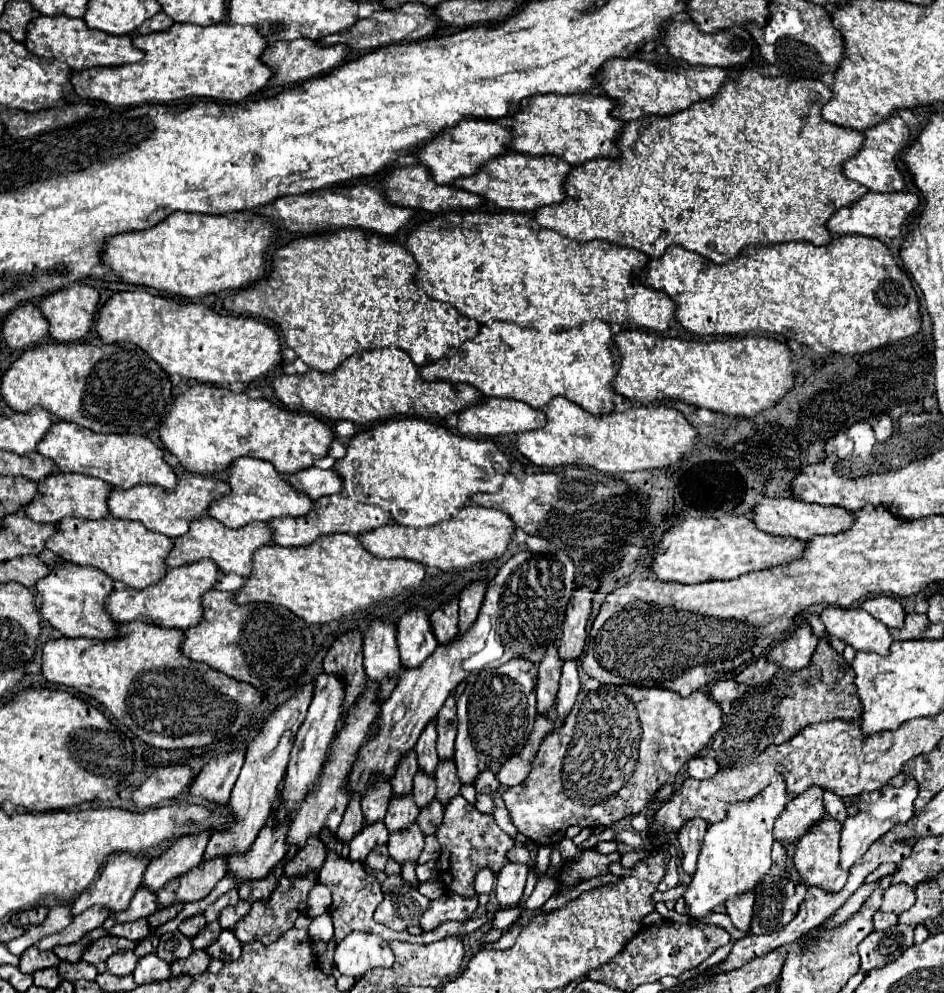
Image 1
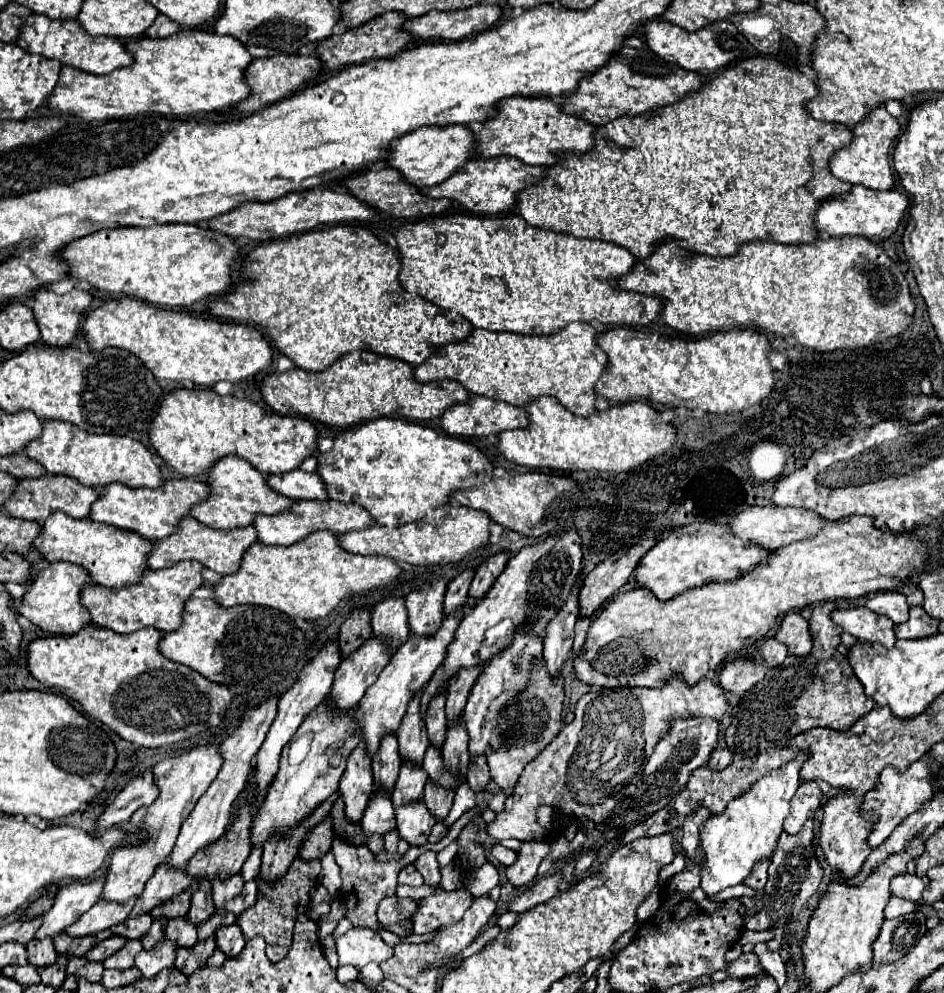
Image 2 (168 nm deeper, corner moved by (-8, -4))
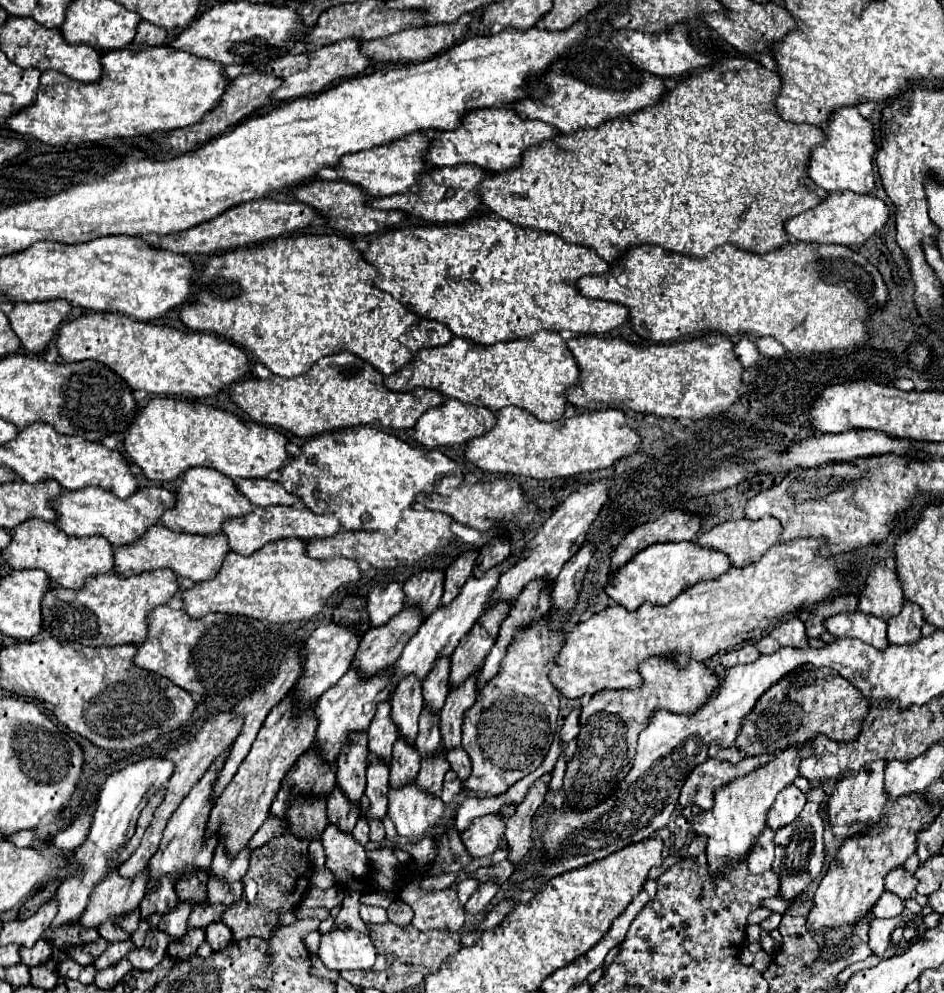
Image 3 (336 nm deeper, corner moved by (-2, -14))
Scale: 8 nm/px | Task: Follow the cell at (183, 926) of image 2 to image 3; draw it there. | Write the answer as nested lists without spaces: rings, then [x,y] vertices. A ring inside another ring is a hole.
[[[179,903],[171,913],[161,917],[159,929],[163,933],[167,933],[171,939],[183,939],[185,931],[187,931],[187,917],[191,913],[189,903]]]

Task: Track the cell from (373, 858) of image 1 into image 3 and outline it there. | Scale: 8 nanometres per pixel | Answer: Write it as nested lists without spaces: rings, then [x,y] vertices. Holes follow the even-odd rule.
[[[361,817],[359,821],[357,821],[357,825],[355,825],[355,829],[353,829],[353,837],[361,843],[361,845],[369,845],[369,823]]]

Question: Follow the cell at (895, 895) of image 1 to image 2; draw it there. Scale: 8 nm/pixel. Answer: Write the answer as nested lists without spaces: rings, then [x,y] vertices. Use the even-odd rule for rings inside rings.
[[[901,873],[891,879],[891,893],[915,903],[921,899],[921,893],[925,891],[925,887],[927,887],[927,881],[911,873]]]

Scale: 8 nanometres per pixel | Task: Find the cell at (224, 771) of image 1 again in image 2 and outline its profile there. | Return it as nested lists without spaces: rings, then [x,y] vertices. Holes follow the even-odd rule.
[[[267,697],[265,701],[261,701],[259,705],[247,709],[237,725],[237,729],[221,743],[221,753],[223,753],[223,767],[219,769],[219,775],[215,777],[215,781],[209,785],[209,789],[201,795],[201,799],[197,801],[195,809],[191,811],[191,815],[185,819],[181,833],[177,837],[177,843],[173,847],[173,853],[169,857],[169,863],[173,867],[183,867],[187,865],[187,861],[205,845],[217,841],[229,821],[231,821],[231,813],[233,813],[233,805],[237,801],[237,797],[241,795],[243,787],[245,787],[245,779],[251,773],[251,759],[255,757],[255,753],[261,749],[263,745],[263,737],[267,735],[267,729],[271,727],[271,721],[275,719],[277,713],[277,703],[279,697]]]

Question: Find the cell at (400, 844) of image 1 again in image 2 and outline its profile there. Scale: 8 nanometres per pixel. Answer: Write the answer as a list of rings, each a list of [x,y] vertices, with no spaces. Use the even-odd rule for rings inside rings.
[[[417,799],[403,807],[399,807],[397,815],[397,831],[409,845],[423,845],[427,843],[429,831],[437,821],[431,817],[427,805]]]

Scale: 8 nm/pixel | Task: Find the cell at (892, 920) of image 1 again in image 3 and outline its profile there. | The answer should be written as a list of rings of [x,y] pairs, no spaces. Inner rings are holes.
[[[883,893],[881,899],[875,903],[873,915],[875,917],[897,917],[899,913],[903,913],[903,901],[899,897],[895,897],[893,893]]]

